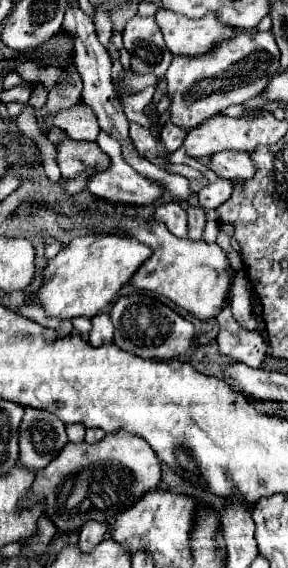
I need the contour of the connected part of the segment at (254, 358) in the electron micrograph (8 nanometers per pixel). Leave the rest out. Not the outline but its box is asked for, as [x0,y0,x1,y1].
[218,305,268,367]

